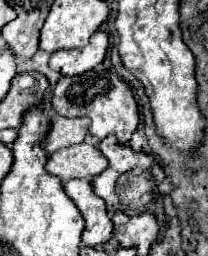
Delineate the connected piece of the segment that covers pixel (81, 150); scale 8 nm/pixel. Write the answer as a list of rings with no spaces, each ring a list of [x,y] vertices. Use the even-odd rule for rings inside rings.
[[[79,143],[79,145],[71,145],[49,155],[45,169],[63,181],[69,181],[75,177],[91,181],[95,175],[103,173],[107,165],[109,161],[103,157],[97,145]]]

